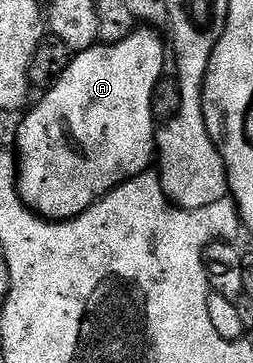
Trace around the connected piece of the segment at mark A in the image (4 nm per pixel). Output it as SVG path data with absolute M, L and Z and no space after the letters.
M139 27L135 32L130 33L125 39L121 39L116 45L95 44L92 49L84 49L76 52L71 58L71 65L59 76L58 81L46 90L47 93L39 102L26 110L23 122L19 125L19 149L17 148L17 176L19 178L19 193L23 196L23 201L29 208L34 209L40 217L49 221L69 221L73 217L79 217L90 205L95 205L105 196L111 193L128 181L130 177L135 177L152 164L155 153L155 138L157 136L157 122L151 110L151 100L153 91L157 83L164 76L163 60L168 60L169 53L163 50L163 41L158 37L156 30L151 27Z

